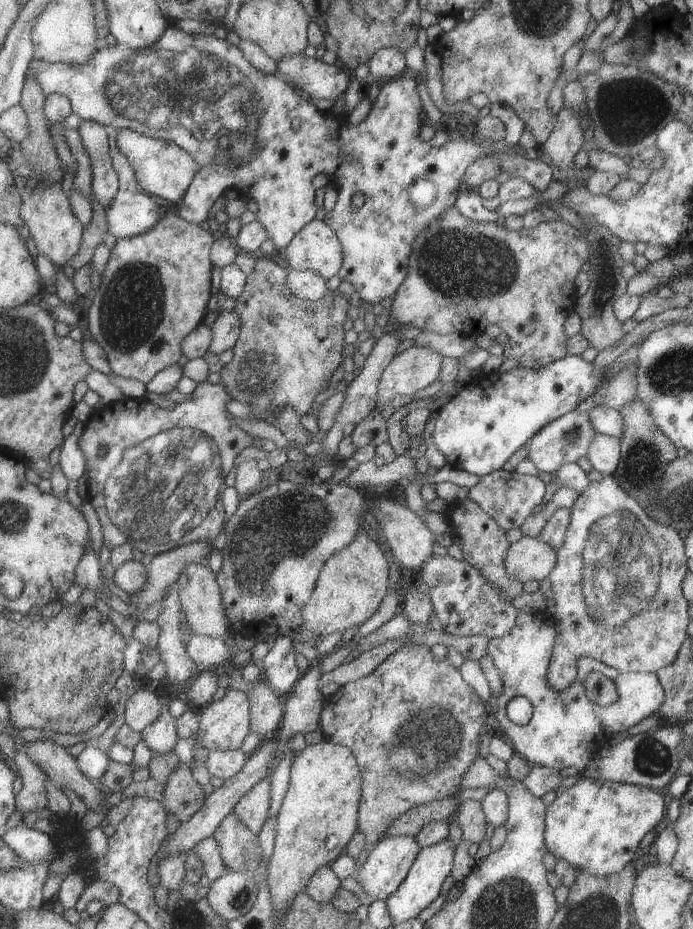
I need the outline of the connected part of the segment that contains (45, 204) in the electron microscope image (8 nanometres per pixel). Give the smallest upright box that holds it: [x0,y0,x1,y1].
[20,182,84,267]

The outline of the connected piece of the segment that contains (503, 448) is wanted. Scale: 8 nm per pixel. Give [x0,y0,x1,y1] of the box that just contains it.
[429,355,607,477]

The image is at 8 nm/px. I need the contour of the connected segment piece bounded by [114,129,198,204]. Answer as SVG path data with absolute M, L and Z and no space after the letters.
M119 129L114 142L120 148L120 154L126 156L139 187L150 194L156 194L168 202L182 202L194 174L198 172L196 160L174 142L155 139L130 129Z

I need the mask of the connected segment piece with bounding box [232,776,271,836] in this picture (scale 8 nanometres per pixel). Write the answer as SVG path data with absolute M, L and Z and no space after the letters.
M271 778L255 784L234 806L232 812L240 818L256 836L260 834L268 817L271 802Z

